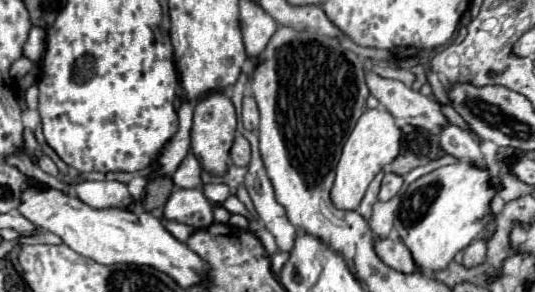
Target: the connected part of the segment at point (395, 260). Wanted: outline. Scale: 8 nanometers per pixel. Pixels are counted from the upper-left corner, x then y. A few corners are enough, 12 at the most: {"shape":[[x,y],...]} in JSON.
{"shape":[[377,240],[383,262],[403,274],[419,272],[403,242]]}

